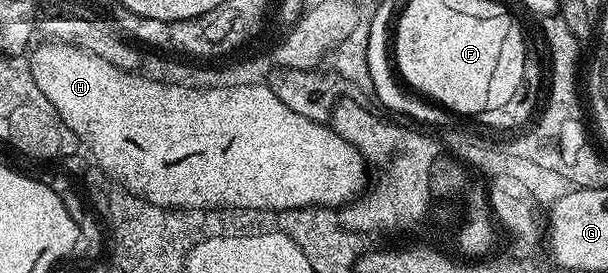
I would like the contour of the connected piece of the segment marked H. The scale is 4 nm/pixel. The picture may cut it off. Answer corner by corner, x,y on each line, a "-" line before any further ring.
43,42
43,47
33,48
34,56
29,56
30,72
40,85
40,93
56,105
56,111
63,111
69,127
74,127
76,134
82,135
83,144
90,143
95,152
93,162
108,173
112,173
116,181
124,185
135,186
135,190
148,193
149,197
193,206
221,206
231,204
245,207
276,207
279,211
300,209
301,207
345,208
367,190
366,171
368,164
363,159
359,148
349,143
342,135
337,135
326,123
317,123
308,117
300,117
300,113
292,113
276,93
265,82
256,85
232,85
231,87
185,87
163,83
161,79
147,79
145,74
131,73
116,69
116,65
108,65
104,57
96,57
84,49
74,47
70,43

